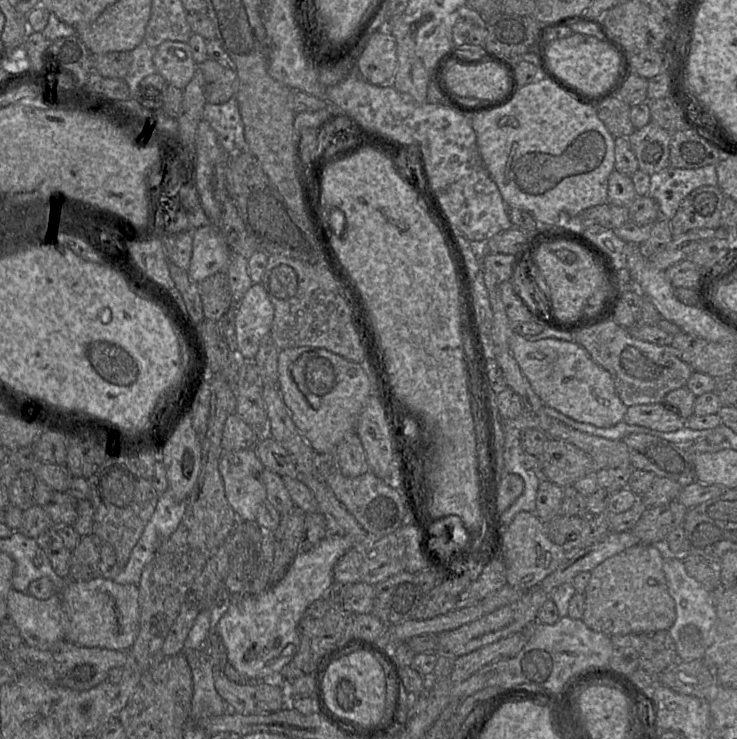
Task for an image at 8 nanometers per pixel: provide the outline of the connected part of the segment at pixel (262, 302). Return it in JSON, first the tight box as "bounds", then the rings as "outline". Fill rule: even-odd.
{"bounds":[236,284,274,361],"outline":[[[252,284],[236,304],[237,350],[244,360],[253,361],[263,340],[269,338],[274,308],[262,284]]]}

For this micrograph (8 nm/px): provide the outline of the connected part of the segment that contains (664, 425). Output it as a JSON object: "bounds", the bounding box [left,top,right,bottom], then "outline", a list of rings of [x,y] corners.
{"bounds":[623,403,686,432],"outline":[[[663,403],[629,406],[623,421],[659,432],[674,432],[686,425],[686,420]]]}

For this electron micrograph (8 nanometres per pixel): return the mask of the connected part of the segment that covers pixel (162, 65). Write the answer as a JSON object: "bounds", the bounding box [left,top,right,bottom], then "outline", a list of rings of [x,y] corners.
{"bounds":[153,40,198,90],"outline":[[[166,40],[156,49],[153,56],[156,72],[168,85],[183,90],[191,81],[198,65],[192,57],[188,43]]]}

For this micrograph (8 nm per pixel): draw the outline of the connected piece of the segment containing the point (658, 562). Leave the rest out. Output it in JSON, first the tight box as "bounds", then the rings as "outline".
{"bounds":[584,544,676,636],"outline":[[[636,544],[596,566],[584,592],[584,623],[608,636],[669,630],[676,620],[676,607],[664,574],[665,558],[661,545]]]}

